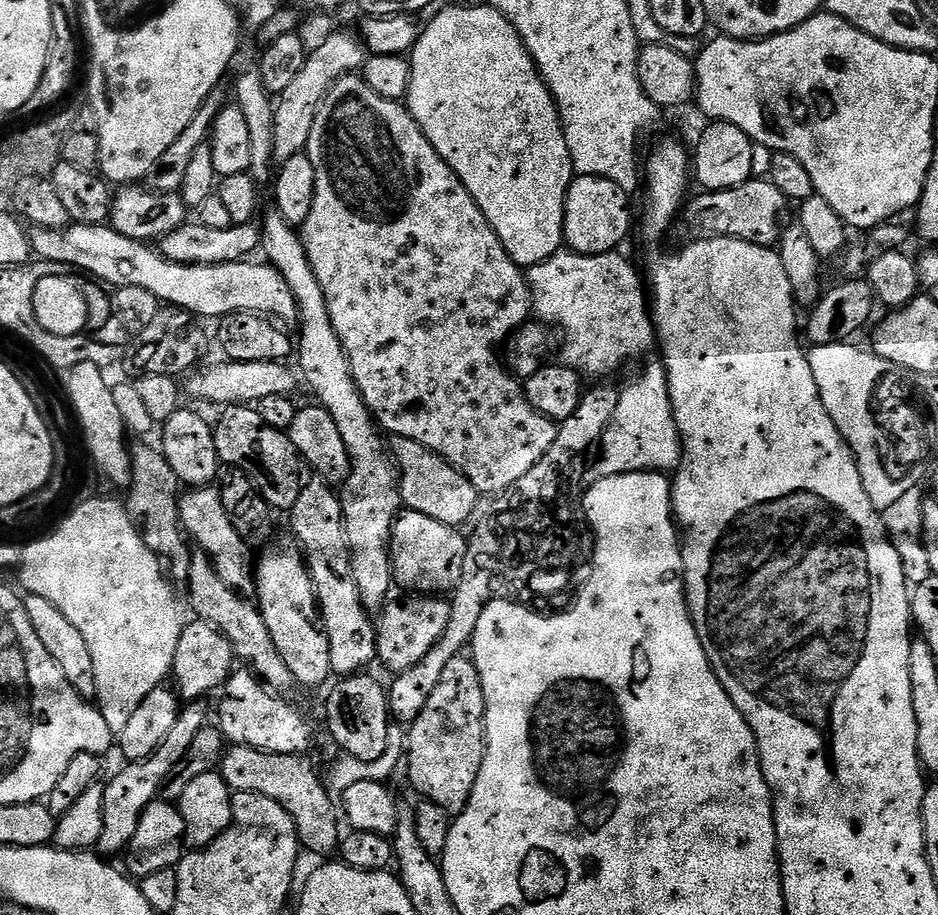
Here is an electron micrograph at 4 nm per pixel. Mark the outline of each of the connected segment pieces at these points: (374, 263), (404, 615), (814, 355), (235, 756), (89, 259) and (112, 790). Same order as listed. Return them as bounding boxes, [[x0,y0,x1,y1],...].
[[299,75,558,494],[375,594,452,674],[808,343,889,426],[218,744,342,858],[28,222,298,322],[99,702,209,858]]

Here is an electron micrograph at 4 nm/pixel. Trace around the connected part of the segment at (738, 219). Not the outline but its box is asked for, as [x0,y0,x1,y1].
[682,178,786,248]

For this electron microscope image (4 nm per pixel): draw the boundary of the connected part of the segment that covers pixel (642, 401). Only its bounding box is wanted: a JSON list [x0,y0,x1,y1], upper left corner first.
[597,362,682,476]

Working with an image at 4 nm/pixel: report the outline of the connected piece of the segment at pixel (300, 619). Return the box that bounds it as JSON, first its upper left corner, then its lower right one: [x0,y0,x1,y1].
[254,547,334,688]

